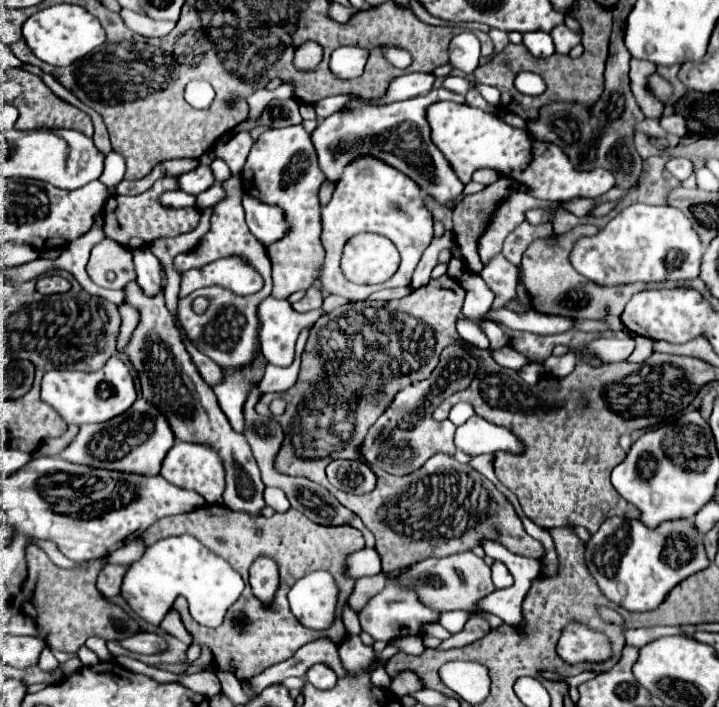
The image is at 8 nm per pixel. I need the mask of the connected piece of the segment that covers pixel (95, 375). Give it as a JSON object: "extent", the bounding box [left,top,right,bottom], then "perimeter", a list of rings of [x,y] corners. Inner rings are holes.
{"extent":[41,356,137,424],"perimeter":[[[111,356],[99,372],[71,372],[51,370],[41,382],[41,400],[47,402],[67,424],[91,424],[105,422],[123,414],[137,398],[135,378],[131,370],[121,362],[119,356]]]}

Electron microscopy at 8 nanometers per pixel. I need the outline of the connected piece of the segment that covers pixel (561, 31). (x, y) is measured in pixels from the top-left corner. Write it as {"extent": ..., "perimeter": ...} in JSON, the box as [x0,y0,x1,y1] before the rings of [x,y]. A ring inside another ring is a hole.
{"extent":[551,24,581,54],"perimeter":[[[559,24],[551,30],[551,36],[553,36],[553,42],[555,42],[555,48],[559,54],[567,54],[573,46],[577,46],[581,42],[581,34],[573,32],[571,28],[567,28],[565,24]]]}

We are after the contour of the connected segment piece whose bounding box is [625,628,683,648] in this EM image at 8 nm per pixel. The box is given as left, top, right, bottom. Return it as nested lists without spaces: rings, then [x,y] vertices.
[[[637,628],[637,630],[625,630],[627,644],[631,646],[645,646],[647,642],[653,642],[661,636],[673,636],[673,634],[683,634],[679,628]]]

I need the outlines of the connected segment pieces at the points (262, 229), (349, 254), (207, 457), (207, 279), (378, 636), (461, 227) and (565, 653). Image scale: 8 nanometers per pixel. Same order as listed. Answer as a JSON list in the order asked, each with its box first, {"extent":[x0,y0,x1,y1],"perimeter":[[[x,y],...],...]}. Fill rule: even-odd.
[{"extent":[241,194,289,246],"perimeter":[[[243,194],[241,198],[245,208],[245,218],[251,234],[263,242],[265,246],[281,240],[289,232],[289,222],[285,220],[285,214],[277,206],[269,206],[259,202],[257,198],[251,198],[249,194]]]},{"extent":[343,234,399,284],"perimeter":[[[359,234],[347,242],[343,250],[343,266],[347,268],[345,276],[355,284],[381,284],[389,280],[399,268],[399,252],[395,244],[379,234]]]},{"extent":[161,442,225,504],"perimeter":[[[175,442],[175,446],[167,452],[161,468],[161,476],[167,478],[171,484],[193,490],[197,494],[203,494],[207,504],[223,504],[223,492],[225,492],[225,468],[223,462],[213,446],[207,444],[195,444],[195,442]]]},{"extent":[179,256,255,298],"perimeter":[[[232,256],[215,260],[211,264],[205,264],[201,268],[191,268],[183,272],[179,298],[185,298],[197,288],[203,286],[221,286],[235,293],[235,288],[255,288],[255,278],[249,280],[248,272],[252,268],[238,257]],[[247,278],[247,282],[245,282]]]},{"extent":[359,566,441,642],"perimeter":[[[409,566],[399,568],[395,572],[389,572],[389,582],[383,588],[383,592],[379,592],[375,598],[371,598],[371,602],[367,602],[367,606],[359,612],[359,620],[361,620],[361,628],[373,636],[373,640],[383,640],[383,642],[391,642],[399,636],[421,636],[425,630],[425,624],[431,622],[439,622],[441,612],[435,612],[431,608],[427,608],[415,594],[413,588],[401,586],[397,584],[397,574],[409,570]]]},{"extent":[453,178,517,272],"perimeter":[[[499,178],[495,184],[487,186],[485,190],[465,196],[453,210],[453,232],[457,246],[463,252],[465,266],[471,272],[483,270],[483,264],[477,254],[477,240],[483,234],[489,216],[495,212],[497,202],[515,192],[517,186],[509,178]],[[513,188],[513,190],[511,190]]]},{"extent":[557,622,613,664],"perimeter":[[[569,622],[563,628],[563,634],[557,644],[557,654],[567,664],[599,664],[613,658],[609,638],[581,622]]]}]

